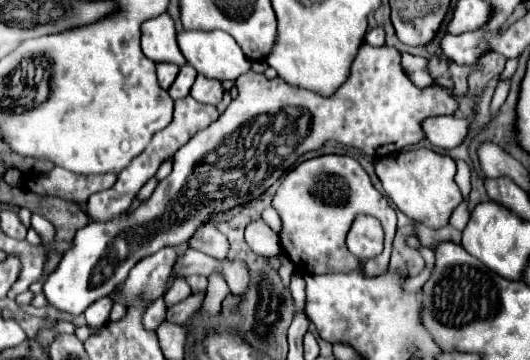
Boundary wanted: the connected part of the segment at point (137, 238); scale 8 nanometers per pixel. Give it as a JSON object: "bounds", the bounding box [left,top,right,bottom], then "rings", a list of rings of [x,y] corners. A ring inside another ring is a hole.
{"bounds":[43,42,459,314],"rings":[[[367,42],[361,44],[357,56],[351,64],[351,76],[349,80],[331,96],[323,98],[315,92],[295,88],[285,84],[281,78],[267,80],[263,74],[245,72],[237,78],[239,96],[227,106],[227,110],[219,116],[215,124],[209,128],[197,132],[175,156],[173,156],[173,172],[161,180],[153,192],[153,196],[137,206],[131,212],[125,212],[121,216],[115,216],[107,222],[91,222],[85,228],[81,228],[73,238],[73,248],[65,252],[63,260],[59,262],[57,270],[45,278],[43,292],[51,306],[57,310],[63,310],[67,314],[83,314],[89,304],[95,300],[109,296],[117,286],[121,286],[129,274],[129,270],[143,260],[145,256],[151,256],[153,252],[159,252],[165,246],[177,248],[183,242],[189,242],[189,238],[203,226],[213,222],[215,214],[223,214],[235,206],[247,204],[255,198],[259,198],[271,184],[275,184],[305,152],[319,150],[327,140],[335,140],[345,146],[353,146],[363,150],[369,156],[375,156],[381,146],[399,144],[401,148],[391,148],[387,152],[399,152],[405,146],[413,146],[421,140],[425,140],[425,132],[421,128],[423,120],[431,116],[443,116],[437,112],[453,112],[459,108],[457,98],[449,94],[443,86],[429,86],[429,88],[417,88],[401,66],[401,52],[391,46],[373,48]],[[289,110],[301,110],[303,112],[303,130],[299,132],[299,122],[289,118]]]}

